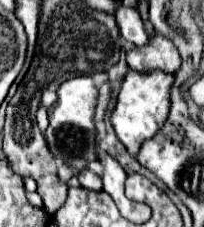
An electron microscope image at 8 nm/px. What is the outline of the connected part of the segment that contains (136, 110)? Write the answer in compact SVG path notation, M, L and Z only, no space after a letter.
M130 69L126 73L124 83L120 87L116 109L112 111L112 127L132 157L136 157L142 143L152 139L160 131L160 125L166 123L168 111L170 111L170 87L172 87L172 83L174 83L174 75L168 75L162 71L136 73Z

